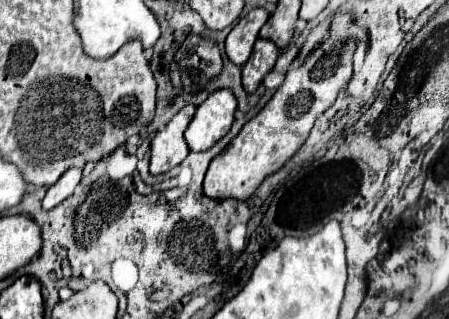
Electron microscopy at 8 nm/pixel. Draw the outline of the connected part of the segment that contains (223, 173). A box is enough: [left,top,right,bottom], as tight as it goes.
[203,16,355,200]

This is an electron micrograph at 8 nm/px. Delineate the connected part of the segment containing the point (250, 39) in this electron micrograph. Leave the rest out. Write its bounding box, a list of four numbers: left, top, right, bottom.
[225,8,269,66]

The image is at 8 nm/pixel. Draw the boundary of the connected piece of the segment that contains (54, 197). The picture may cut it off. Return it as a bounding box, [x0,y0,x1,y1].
[43,168,81,210]

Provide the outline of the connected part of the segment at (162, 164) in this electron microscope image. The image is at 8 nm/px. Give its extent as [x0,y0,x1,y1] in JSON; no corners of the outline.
[151,106,195,174]

